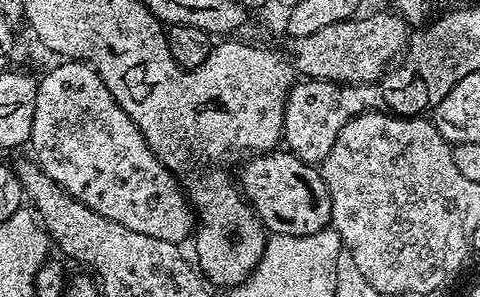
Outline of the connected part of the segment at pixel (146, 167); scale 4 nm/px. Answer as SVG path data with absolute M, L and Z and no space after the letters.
M78 60L57 64L39 78L29 143L34 161L62 190L91 211L143 236L182 245L182 241L194 231L195 213L178 177L148 148L143 134L117 104L94 67Z

